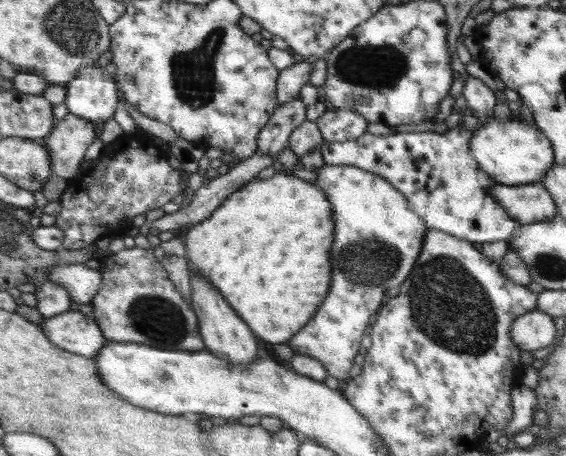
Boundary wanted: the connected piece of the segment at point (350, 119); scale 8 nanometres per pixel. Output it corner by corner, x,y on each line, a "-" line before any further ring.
350,109
326,110
315,121
323,139
329,142
357,139
366,134
368,121

